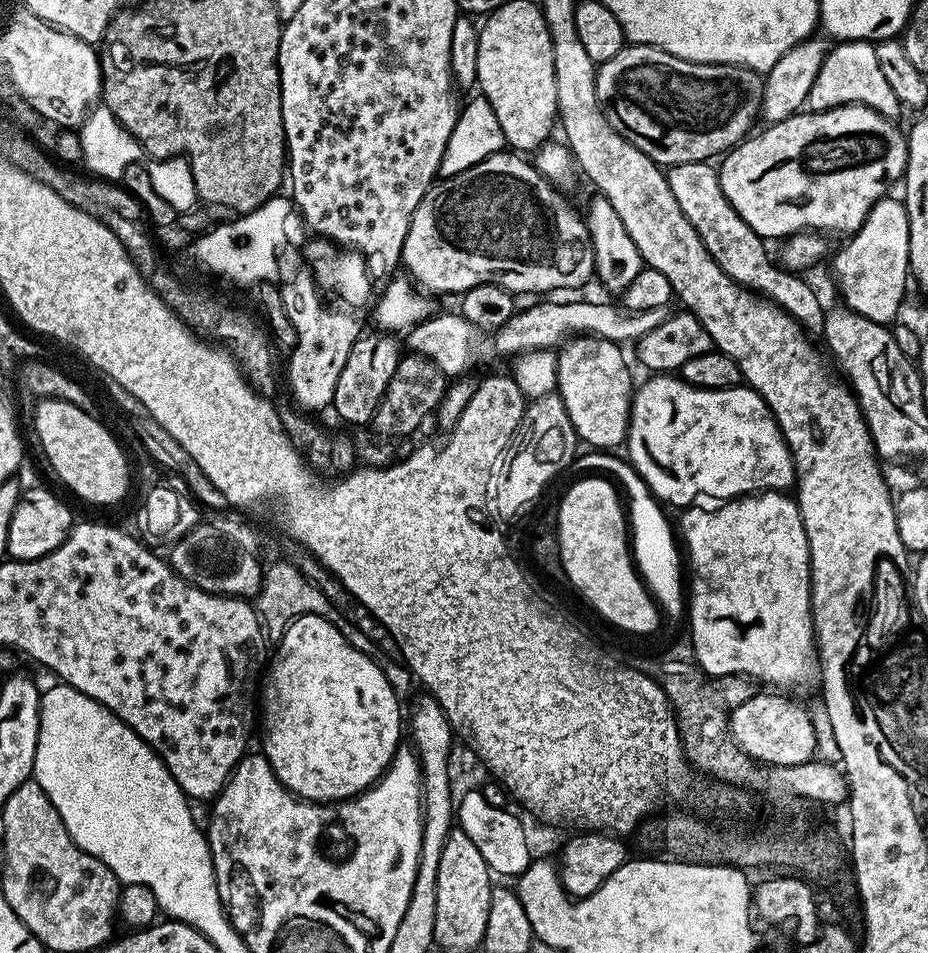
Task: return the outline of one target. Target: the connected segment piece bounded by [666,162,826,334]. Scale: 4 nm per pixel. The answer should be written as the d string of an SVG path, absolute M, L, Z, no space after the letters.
M708 162L674 164L667 169L666 175L674 198L678 198L678 206L682 206L682 214L686 214L690 226L694 226L694 230L698 230L698 238L702 238L710 258L714 258L714 262L718 262L718 266L722 266L722 270L726 274L730 274L730 278L734 278L734 282L763 296L765 300L772 300L782 310L790 313L794 319L799 320L805 332L809 334L823 333L826 308L820 305L819 294L804 281L803 275L785 270L774 260L772 264L767 250L764 249L765 241L756 235L756 231L740 217L738 210L734 210L734 206L730 206L730 202L722 194L719 171Z

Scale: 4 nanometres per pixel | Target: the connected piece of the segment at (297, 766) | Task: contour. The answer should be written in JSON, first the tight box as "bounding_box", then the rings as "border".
{"bounding_box":[262,614,401,804],"border":[[[324,614],[300,616],[284,631],[284,637],[275,645],[276,657],[271,657],[262,680],[262,724],[264,720],[264,748],[262,754],[270,762],[276,779],[302,800],[310,800],[317,804],[331,804],[337,800],[349,800],[372,787],[383,776],[384,771],[396,756],[397,748],[401,747],[400,740],[400,706],[390,682],[386,680],[379,663],[371,655],[359,652],[341,632],[341,629],[324,617]]]}

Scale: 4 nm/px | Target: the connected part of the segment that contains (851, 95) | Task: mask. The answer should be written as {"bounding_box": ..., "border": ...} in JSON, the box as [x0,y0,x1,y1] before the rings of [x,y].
{"bounding_box":[804,40,902,117],"border":[[[847,40],[837,43],[833,48],[836,49],[833,52],[831,49],[825,55],[822,66],[818,70],[818,76],[814,78],[814,84],[806,94],[804,103],[807,111],[825,112],[838,106],[861,104],[883,116],[899,117],[902,105],[878,66],[875,43],[867,40]]]}

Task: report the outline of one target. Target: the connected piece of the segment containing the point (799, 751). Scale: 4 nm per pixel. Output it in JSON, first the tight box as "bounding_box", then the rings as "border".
{"bounding_box":[729,690,816,766],"border":[[[760,690],[752,698],[729,711],[729,733],[741,753],[765,766],[798,766],[816,756],[816,731],[807,707],[799,708],[790,697],[776,690]]]}

